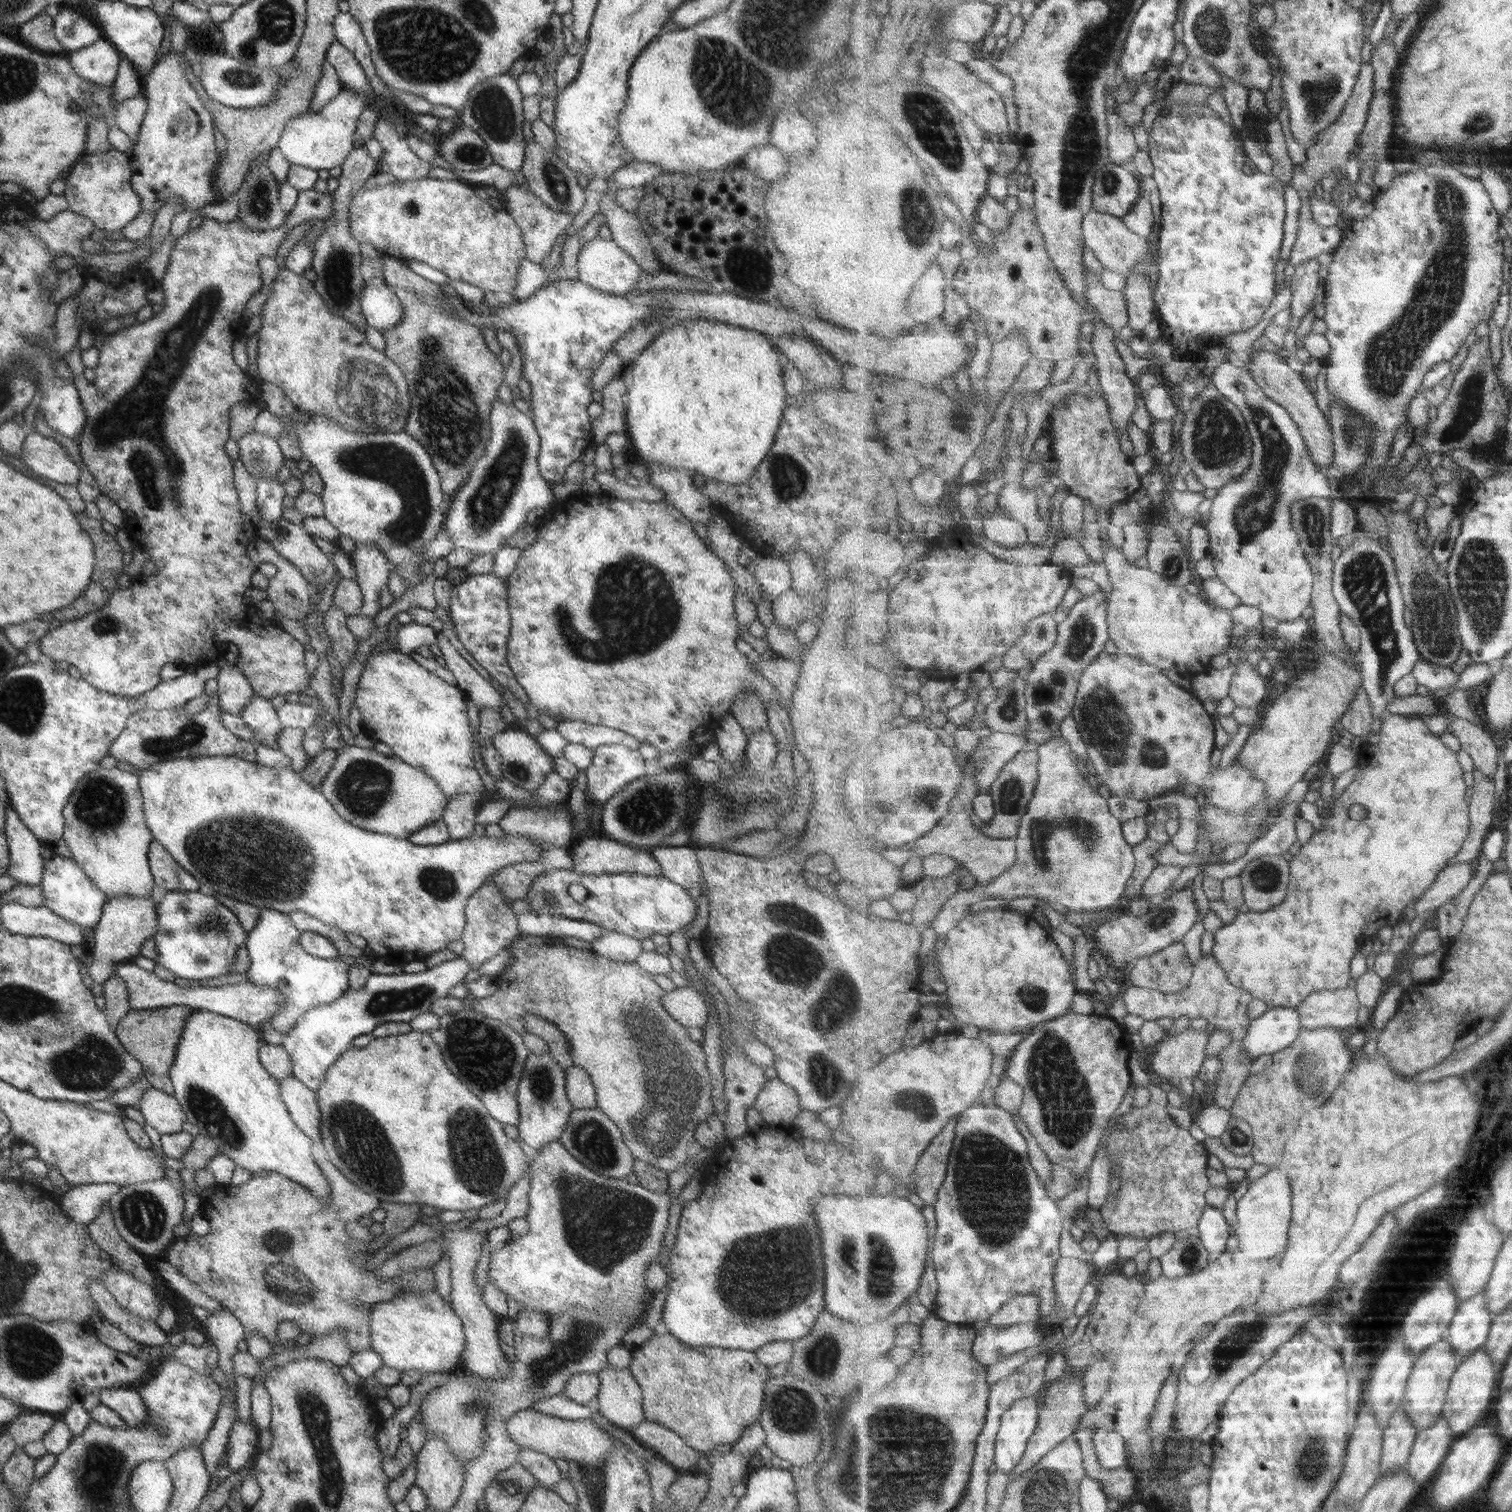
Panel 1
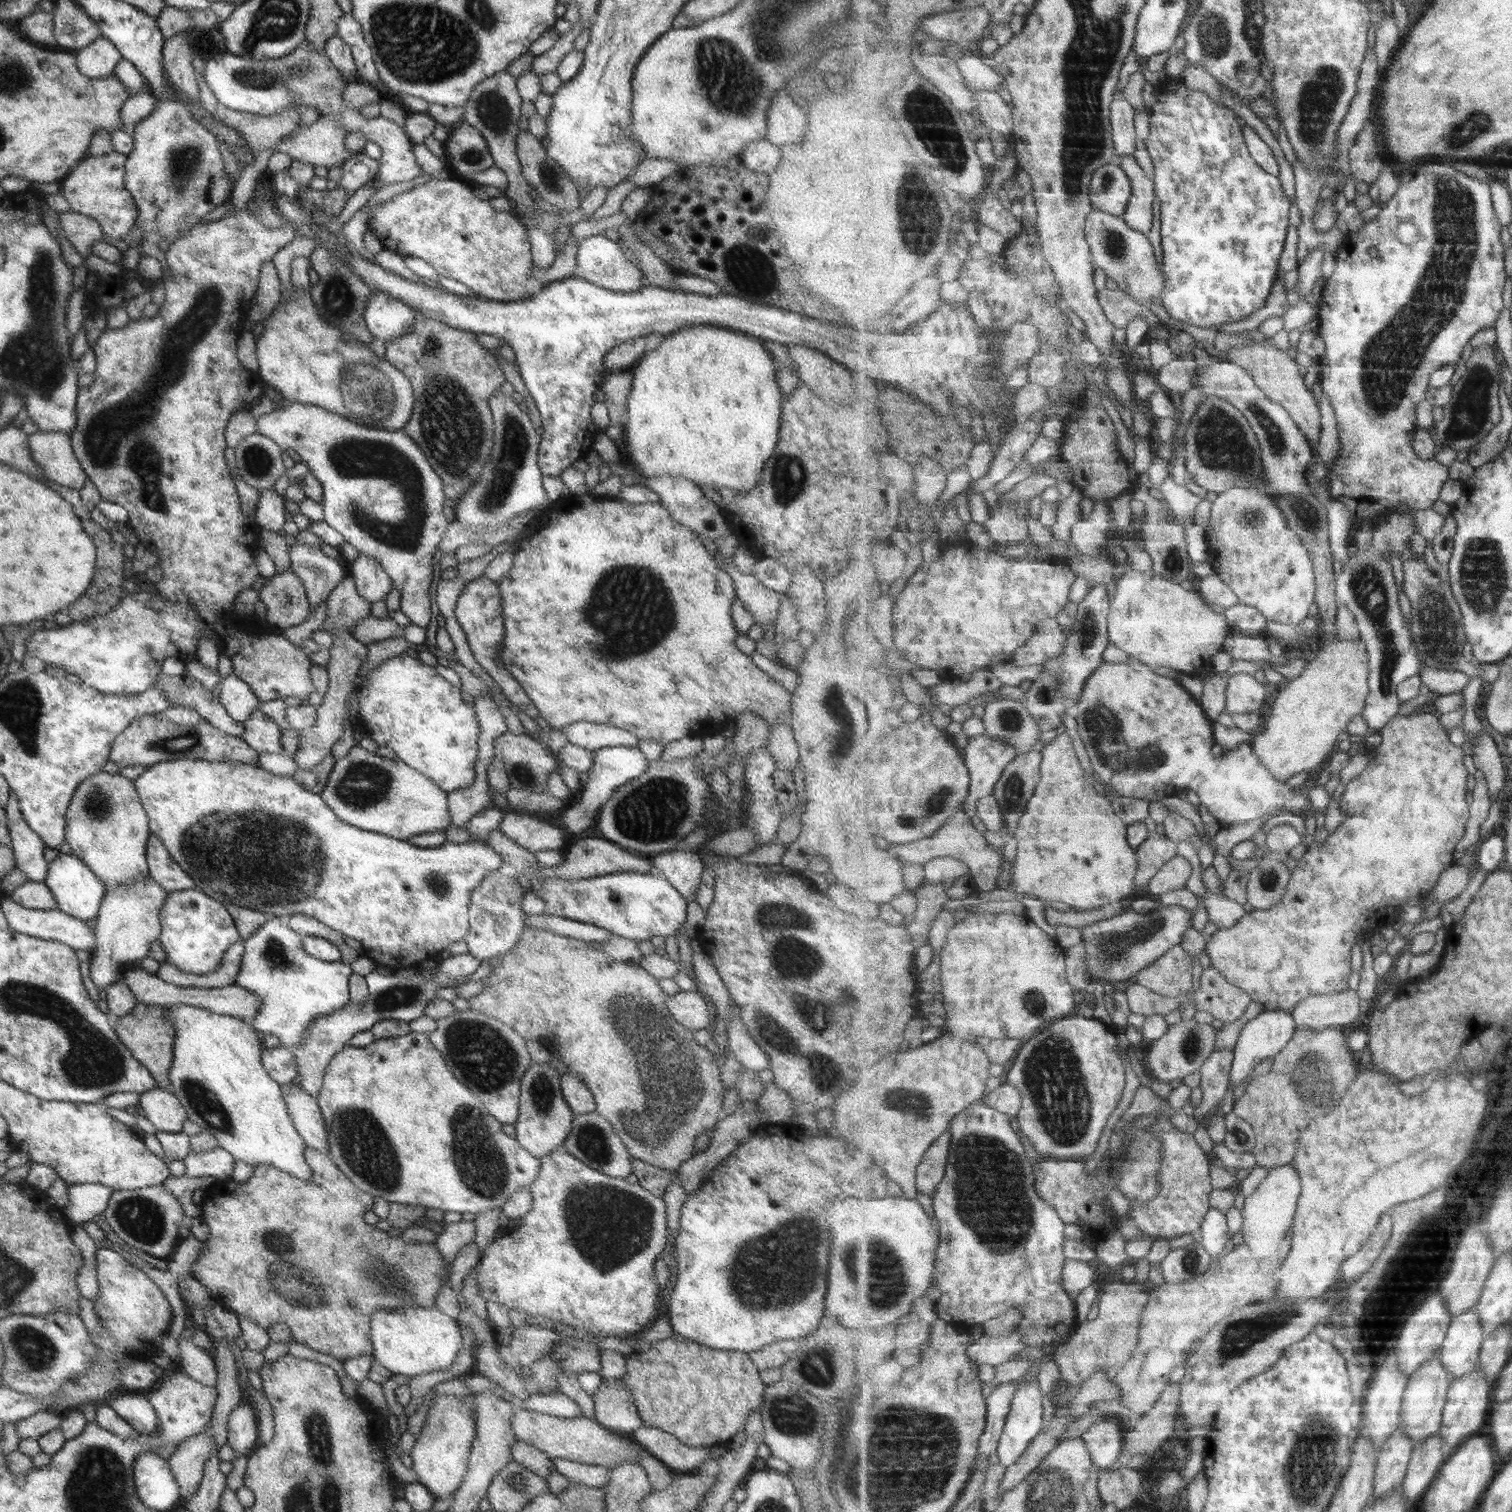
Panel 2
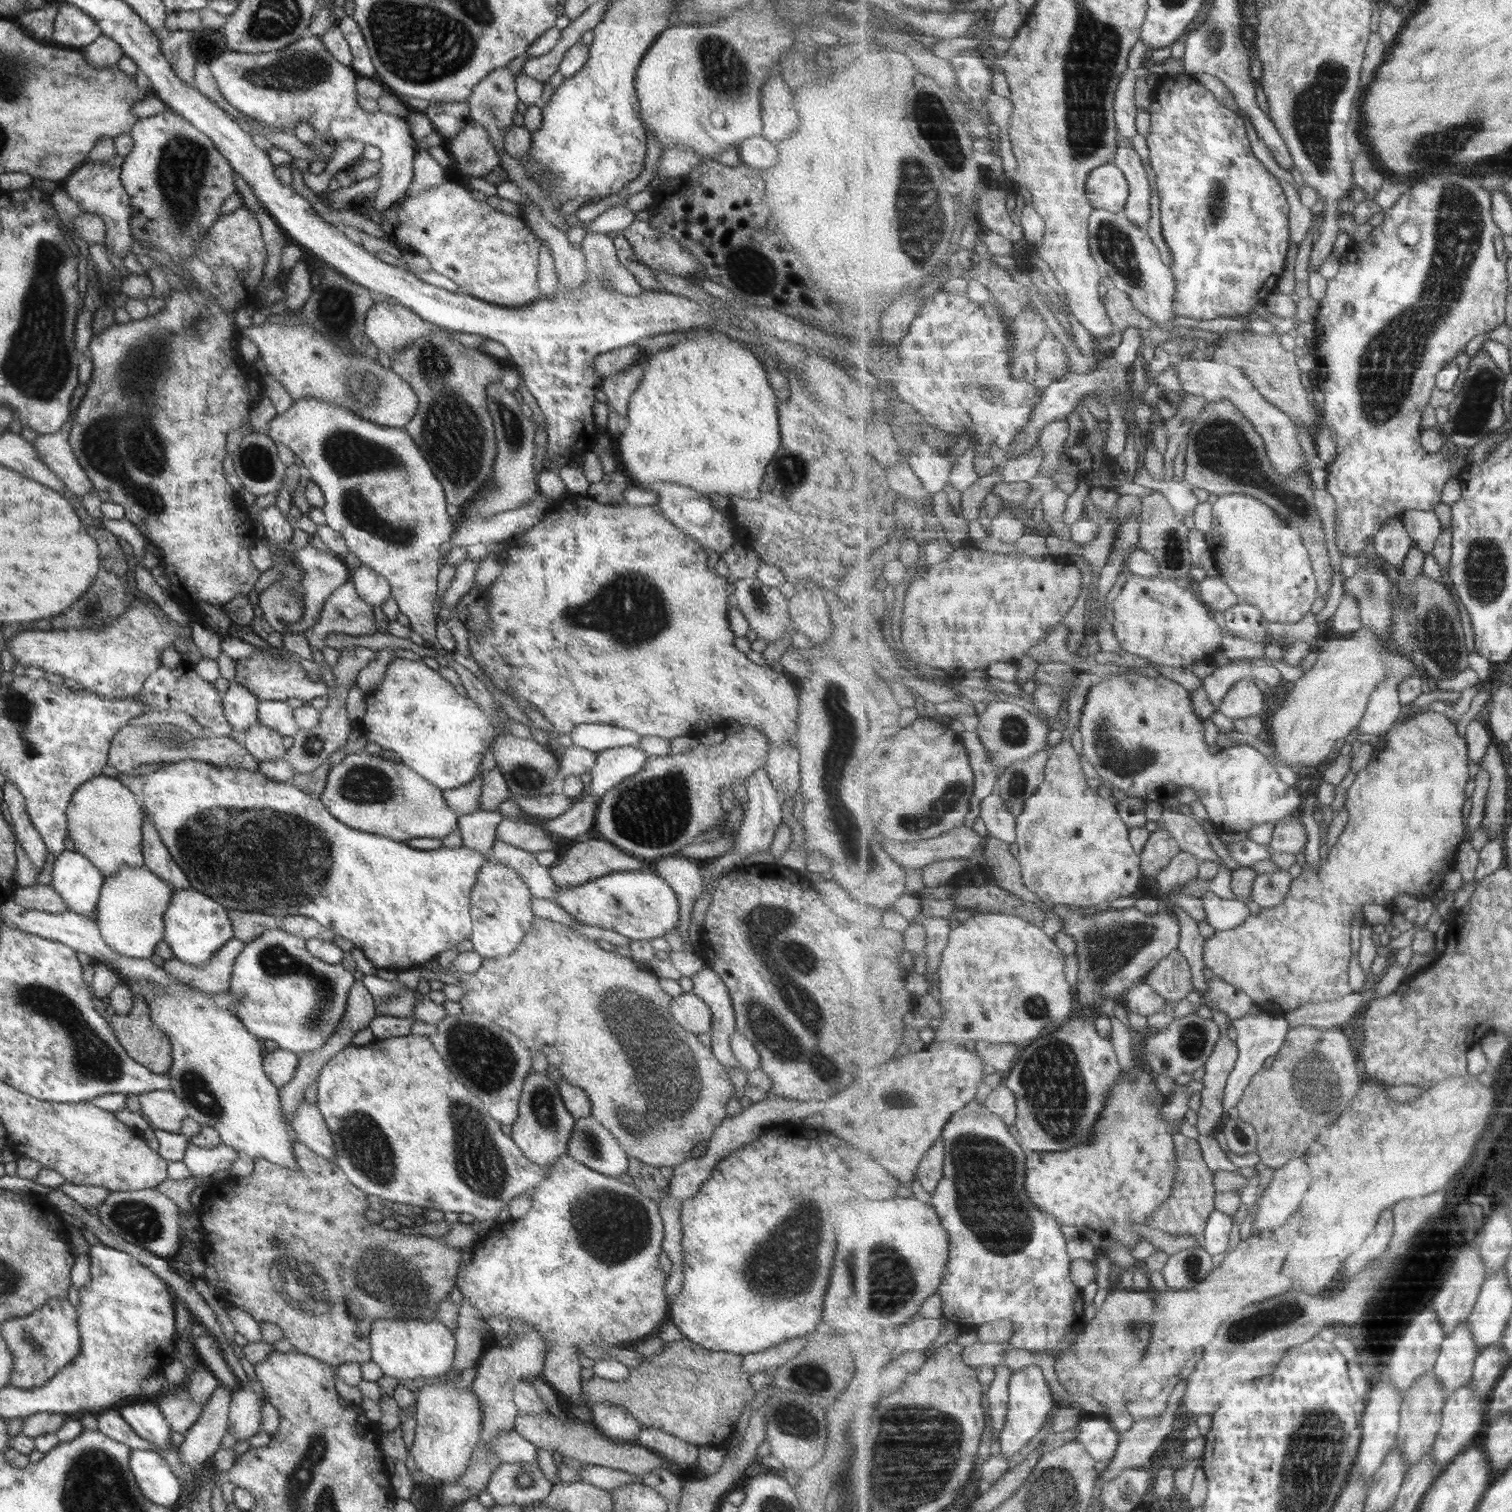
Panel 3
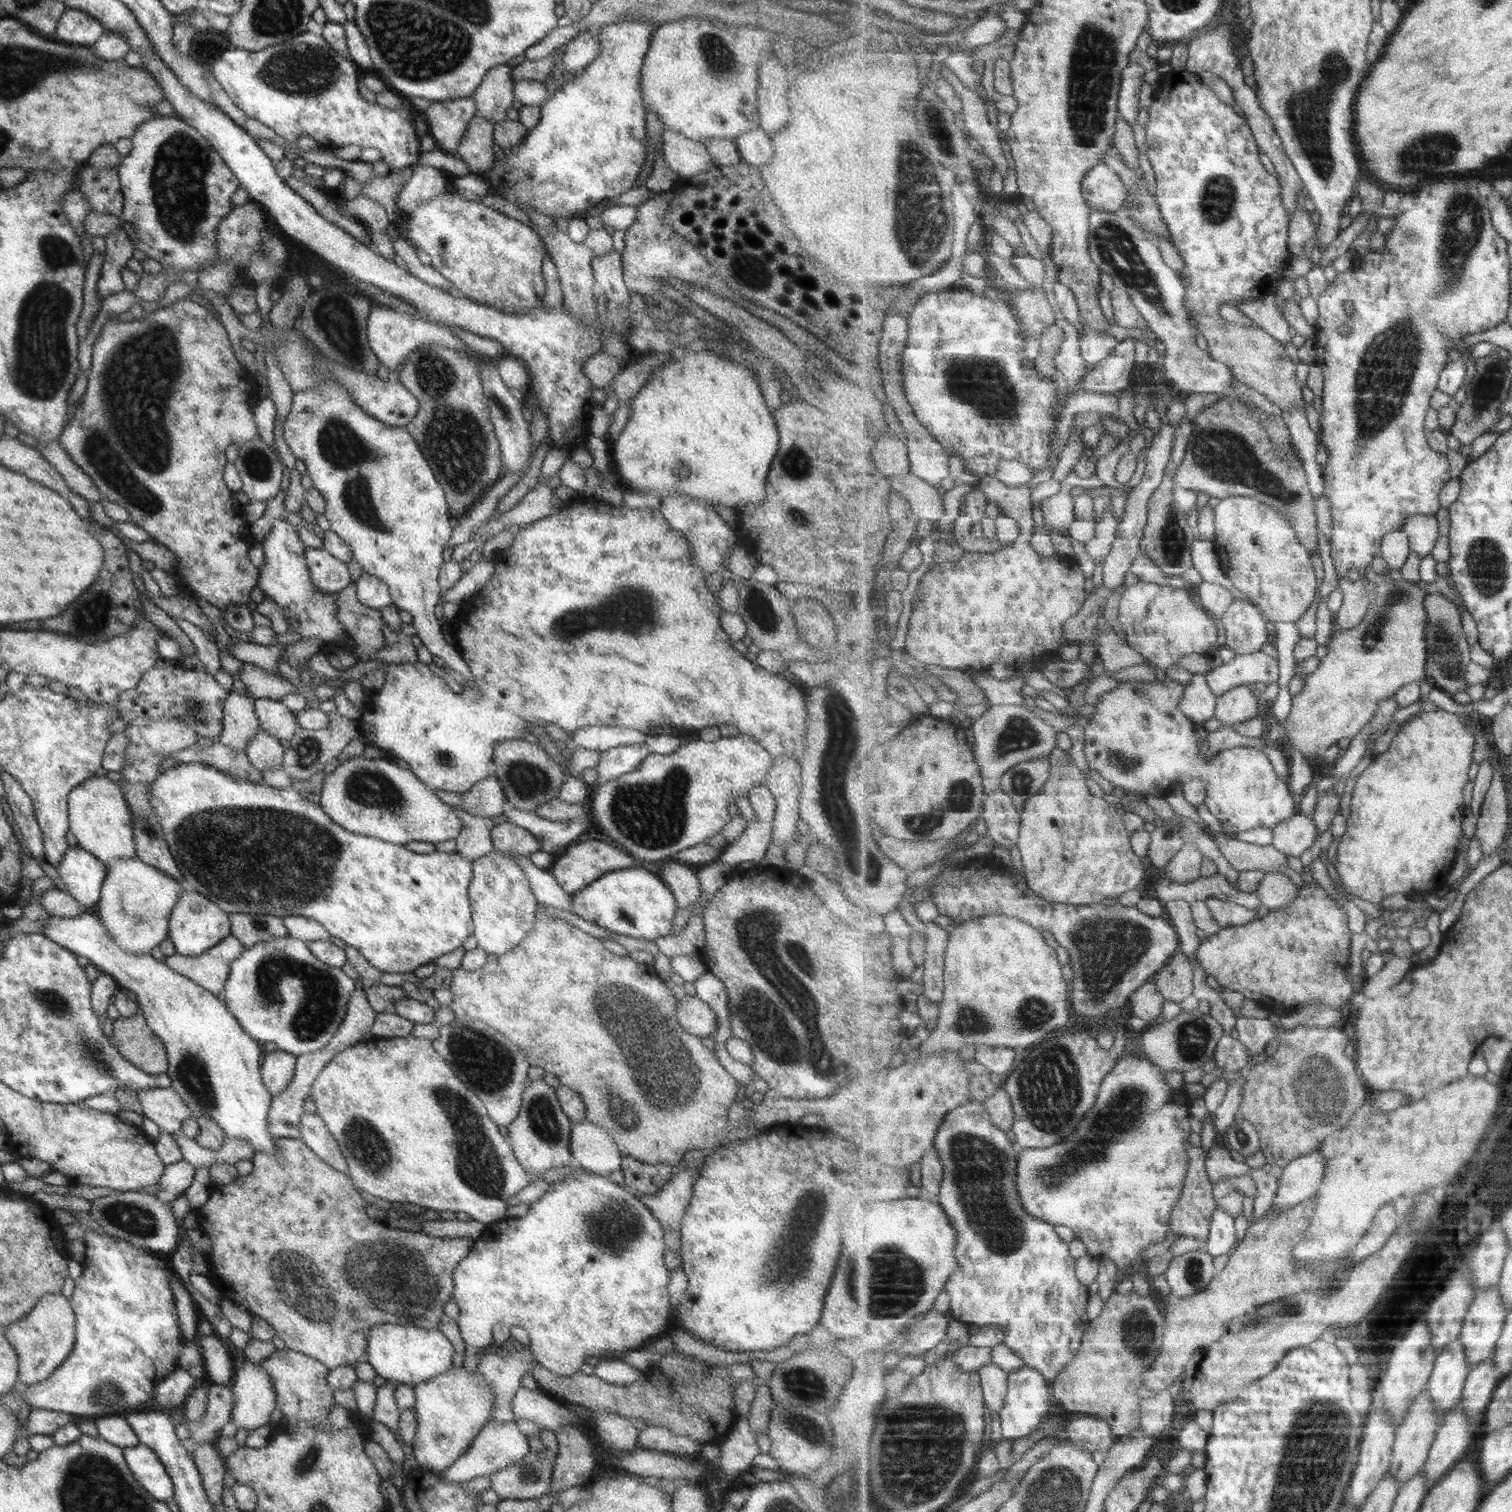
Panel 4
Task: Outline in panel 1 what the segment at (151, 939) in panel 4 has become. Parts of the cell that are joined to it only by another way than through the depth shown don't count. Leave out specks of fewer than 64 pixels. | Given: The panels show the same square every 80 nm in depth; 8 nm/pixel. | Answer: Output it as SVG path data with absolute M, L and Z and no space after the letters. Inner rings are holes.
M111 897L104 901L94 927L91 948L93 962L87 966L87 972L95 986L102 986L114 974L115 965L138 956L145 939L153 938L157 930L156 903L151 898Z

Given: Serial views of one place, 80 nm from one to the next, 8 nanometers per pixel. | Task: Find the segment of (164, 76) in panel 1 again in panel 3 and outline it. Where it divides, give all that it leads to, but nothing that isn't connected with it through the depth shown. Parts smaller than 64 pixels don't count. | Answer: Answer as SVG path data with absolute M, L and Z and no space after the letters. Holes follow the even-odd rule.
M175 30L160 40L160 52L167 60L175 76L193 88L195 58L189 46L190 34L185 30ZM169 108L137 120L129 135L132 148L122 157L120 168L120 183L130 202L129 232L134 240L155 246L155 250L166 252L174 261L188 258L196 252L198 240L217 220L223 201L236 191L232 168L204 134Z

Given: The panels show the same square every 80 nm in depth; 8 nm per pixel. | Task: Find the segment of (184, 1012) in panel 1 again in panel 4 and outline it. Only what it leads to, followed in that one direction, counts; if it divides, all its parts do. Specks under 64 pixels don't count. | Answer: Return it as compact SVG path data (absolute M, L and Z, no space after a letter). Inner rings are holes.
M139 1005L135 1006L137 1013L133 1017L119 1017L113 1021L113 1036L110 1041L124 1060L137 1070L149 1076L163 1074L167 1068L165 1047L161 1039L147 1027Z

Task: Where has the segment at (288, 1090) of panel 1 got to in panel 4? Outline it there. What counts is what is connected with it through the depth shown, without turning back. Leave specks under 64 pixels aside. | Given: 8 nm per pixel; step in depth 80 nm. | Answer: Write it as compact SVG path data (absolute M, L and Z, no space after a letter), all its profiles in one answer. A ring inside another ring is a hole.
M303 1112L298 1122L300 1138L303 1144L313 1151L325 1164L348 1176L346 1160L341 1154L339 1145L332 1134L329 1134L325 1123L315 1114Z

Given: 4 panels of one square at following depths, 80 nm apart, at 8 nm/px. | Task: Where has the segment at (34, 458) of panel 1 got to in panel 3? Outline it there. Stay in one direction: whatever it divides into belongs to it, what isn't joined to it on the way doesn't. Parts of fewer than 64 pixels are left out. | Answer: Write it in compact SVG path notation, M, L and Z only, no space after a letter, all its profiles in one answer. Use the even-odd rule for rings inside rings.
M80 383L73 390L69 400L69 414L67 420L61 424L61 428L53 434L37 436L32 444L41 462L61 479L65 488L75 498L81 498L92 490L91 482L68 445L68 432L72 425L73 413L83 398L85 390L86 384Z

